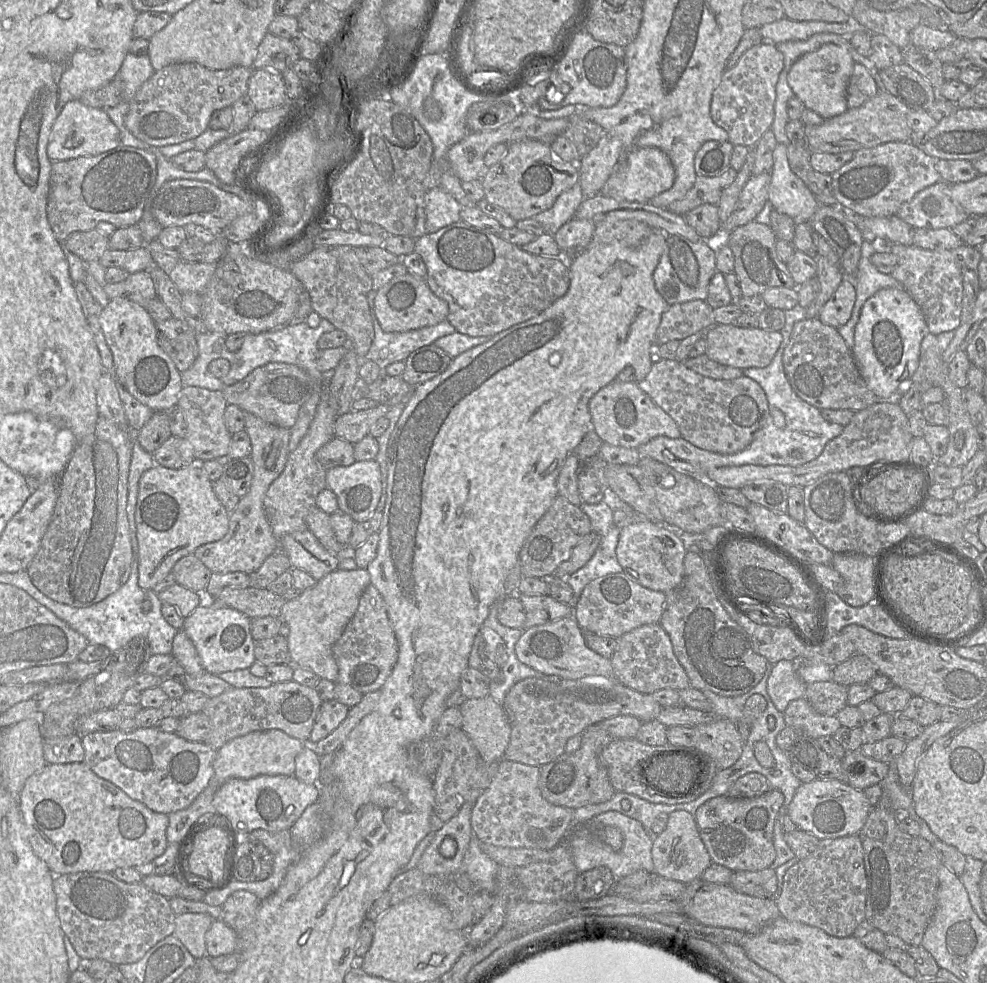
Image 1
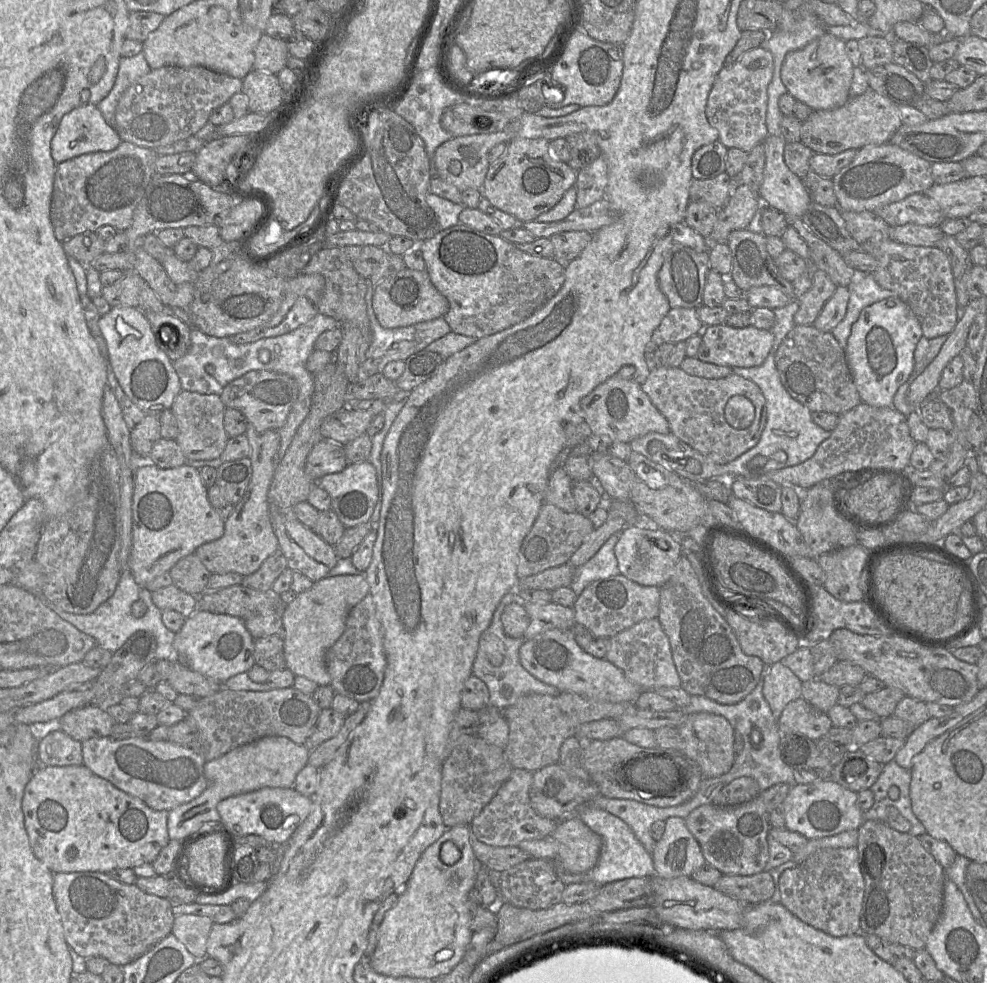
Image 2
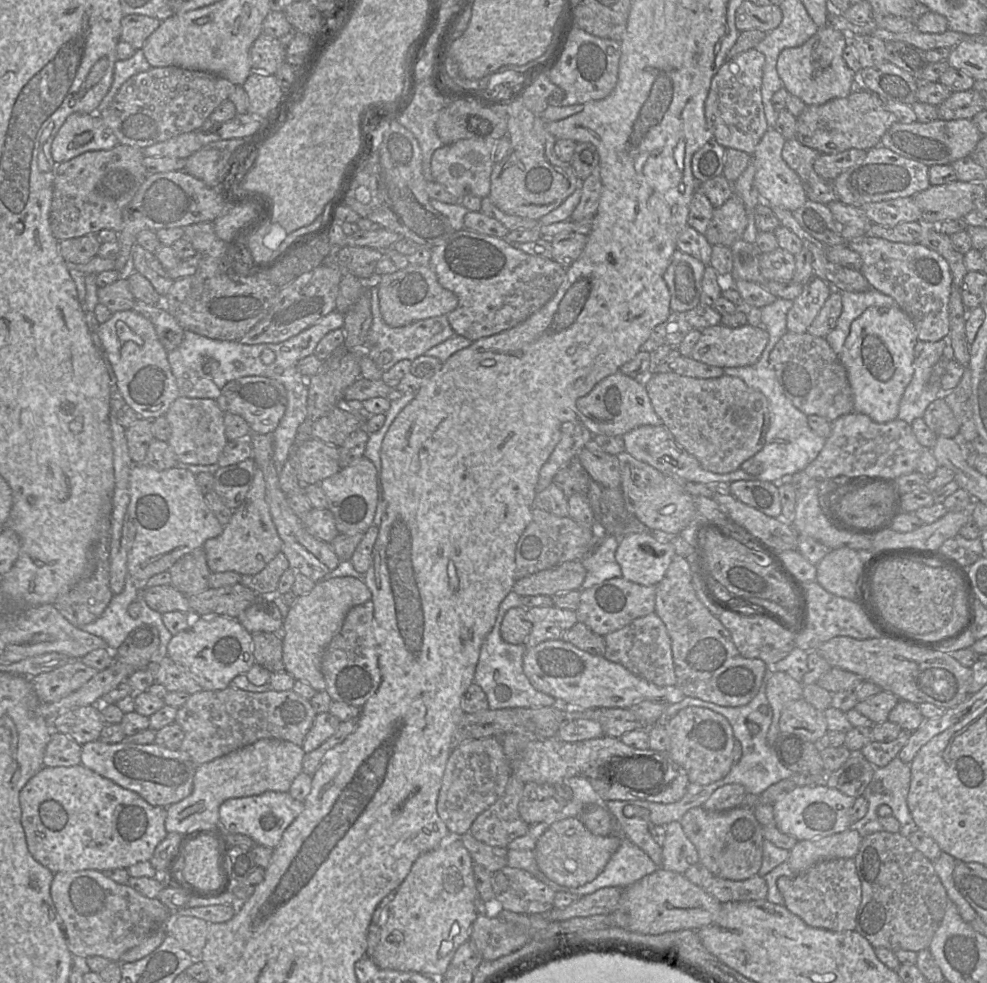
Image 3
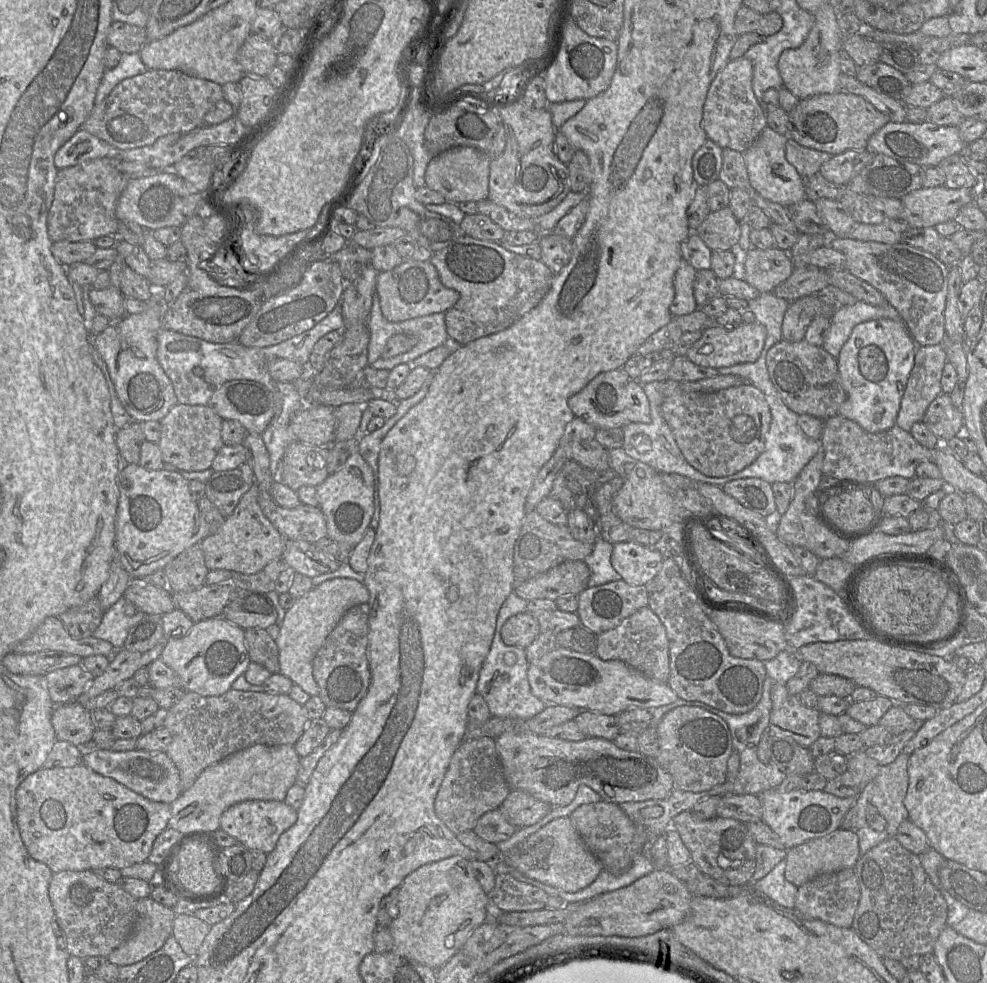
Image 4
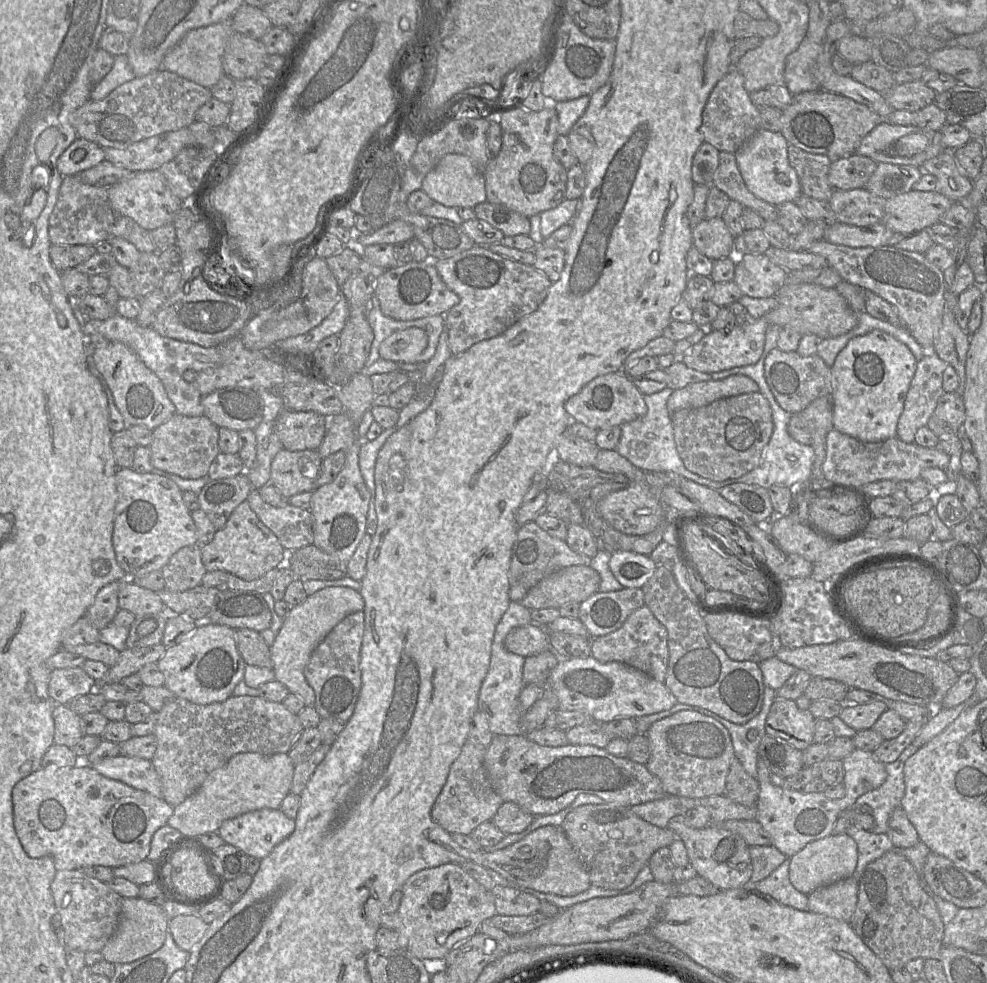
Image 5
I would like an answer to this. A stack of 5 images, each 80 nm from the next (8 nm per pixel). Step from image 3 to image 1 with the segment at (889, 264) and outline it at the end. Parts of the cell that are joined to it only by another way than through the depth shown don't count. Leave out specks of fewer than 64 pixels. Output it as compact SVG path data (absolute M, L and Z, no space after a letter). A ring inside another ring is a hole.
M899 244L885 245L893 253L898 263L890 274L901 283L921 310L929 333L938 335L954 331L961 324L963 277L959 265L950 250L926 250L916 246Z

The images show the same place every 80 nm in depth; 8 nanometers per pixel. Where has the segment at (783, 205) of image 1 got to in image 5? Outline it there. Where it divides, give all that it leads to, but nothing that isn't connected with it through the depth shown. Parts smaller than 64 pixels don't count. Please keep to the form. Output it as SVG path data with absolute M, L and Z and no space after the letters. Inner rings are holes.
M759 129L735 152L739 171L749 191L774 206L795 202L802 195L798 174L788 160L788 145L781 132Z

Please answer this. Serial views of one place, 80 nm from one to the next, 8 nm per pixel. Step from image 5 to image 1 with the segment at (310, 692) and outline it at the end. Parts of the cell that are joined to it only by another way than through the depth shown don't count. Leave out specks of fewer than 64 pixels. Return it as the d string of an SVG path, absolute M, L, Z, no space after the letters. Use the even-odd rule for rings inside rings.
M366 568L336 569L308 588L295 599L286 601L281 619L289 627L288 648L293 666L313 671L320 679L338 682L338 666L332 648L354 616L367 586L371 584Z

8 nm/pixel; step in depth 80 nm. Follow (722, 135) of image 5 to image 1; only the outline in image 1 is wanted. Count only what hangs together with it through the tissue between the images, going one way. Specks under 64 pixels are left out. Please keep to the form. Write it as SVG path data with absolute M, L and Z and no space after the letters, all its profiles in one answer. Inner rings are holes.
M763 42L746 51L737 64L725 70L719 85L712 94L710 116L712 121L728 134L734 146L753 148L774 120L776 84L784 67L783 54L776 44Z

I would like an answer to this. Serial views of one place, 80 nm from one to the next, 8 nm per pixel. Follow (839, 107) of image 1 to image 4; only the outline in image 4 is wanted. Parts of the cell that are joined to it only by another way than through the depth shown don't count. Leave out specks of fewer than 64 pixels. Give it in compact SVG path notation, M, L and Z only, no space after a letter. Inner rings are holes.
M822 5L814 14L814 24L801 46L784 50L777 67L783 86L799 100L818 94L831 94L839 91L840 52L843 38L838 26L838 15L832 5Z

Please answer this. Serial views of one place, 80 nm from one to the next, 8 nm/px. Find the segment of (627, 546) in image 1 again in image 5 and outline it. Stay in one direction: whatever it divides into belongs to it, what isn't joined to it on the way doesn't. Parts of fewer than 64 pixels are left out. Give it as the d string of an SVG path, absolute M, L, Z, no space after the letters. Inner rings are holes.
M616 551L612 553L609 567L623 587L641 588L652 577L657 565L647 555Z

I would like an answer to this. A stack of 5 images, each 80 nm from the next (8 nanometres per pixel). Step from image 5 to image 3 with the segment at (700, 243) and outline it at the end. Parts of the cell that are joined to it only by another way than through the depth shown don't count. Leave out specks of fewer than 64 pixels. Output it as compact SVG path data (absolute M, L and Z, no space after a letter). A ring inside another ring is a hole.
M733 194L722 206L714 208L704 236L712 246L731 247L742 239L748 220L749 212L742 200Z

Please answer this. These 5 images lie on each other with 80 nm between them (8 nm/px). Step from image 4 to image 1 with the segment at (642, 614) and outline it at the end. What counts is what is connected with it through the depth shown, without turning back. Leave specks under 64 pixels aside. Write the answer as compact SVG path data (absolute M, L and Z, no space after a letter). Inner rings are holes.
M660 623L642 625L620 636L610 661L615 679L641 693L652 694L667 688L679 691L690 687L689 678L674 654L670 637Z

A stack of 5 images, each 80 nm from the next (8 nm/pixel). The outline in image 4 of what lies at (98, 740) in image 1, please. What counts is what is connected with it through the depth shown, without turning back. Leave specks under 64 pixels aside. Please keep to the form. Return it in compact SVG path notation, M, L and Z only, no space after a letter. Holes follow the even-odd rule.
M99 749L83 754L82 763L95 772L116 780L132 791L154 802L171 804L182 793L178 769L166 752L140 749L129 751Z

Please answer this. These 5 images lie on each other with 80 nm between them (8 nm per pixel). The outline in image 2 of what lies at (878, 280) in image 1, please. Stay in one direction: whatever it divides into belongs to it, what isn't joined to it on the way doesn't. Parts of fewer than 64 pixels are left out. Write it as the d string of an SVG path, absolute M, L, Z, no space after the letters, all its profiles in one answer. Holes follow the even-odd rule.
M855 270L852 281L847 287L850 297L846 315L831 331L844 350L846 350L852 326L858 320L861 311L875 302L897 296L894 291L882 288L870 272Z

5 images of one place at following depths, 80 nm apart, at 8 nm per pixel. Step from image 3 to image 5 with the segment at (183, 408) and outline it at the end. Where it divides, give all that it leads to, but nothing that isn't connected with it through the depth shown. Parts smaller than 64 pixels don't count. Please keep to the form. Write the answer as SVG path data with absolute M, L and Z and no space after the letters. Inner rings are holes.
M175 413L166 422L153 430L153 441L149 446L151 464L155 469L175 474L184 479L198 479L208 474L211 463L219 452L219 428L206 416L188 417Z

